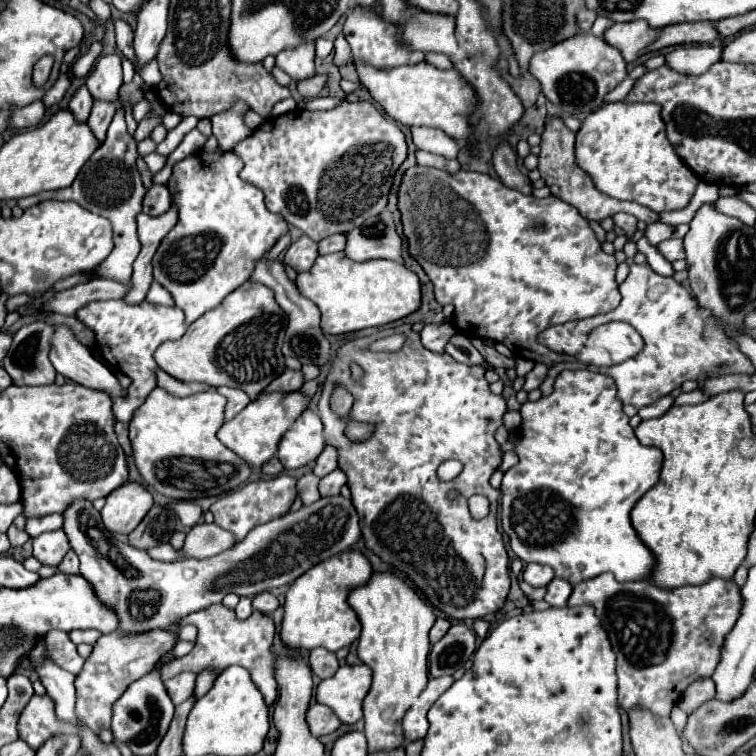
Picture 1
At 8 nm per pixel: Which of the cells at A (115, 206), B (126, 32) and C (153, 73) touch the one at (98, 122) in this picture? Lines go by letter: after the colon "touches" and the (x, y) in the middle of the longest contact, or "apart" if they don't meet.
A: touches (109, 124)
B: apart
C: apart

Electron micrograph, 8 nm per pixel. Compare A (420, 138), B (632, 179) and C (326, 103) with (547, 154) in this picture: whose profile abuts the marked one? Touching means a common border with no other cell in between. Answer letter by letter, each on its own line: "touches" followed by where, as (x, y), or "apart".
A: apart
B: touches (598, 189)
C: apart

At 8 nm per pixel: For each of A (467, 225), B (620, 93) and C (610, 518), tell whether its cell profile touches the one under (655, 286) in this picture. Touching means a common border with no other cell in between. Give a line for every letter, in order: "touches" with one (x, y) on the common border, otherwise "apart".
A: touches (616, 307)
B: apart
C: touches (615, 385)

